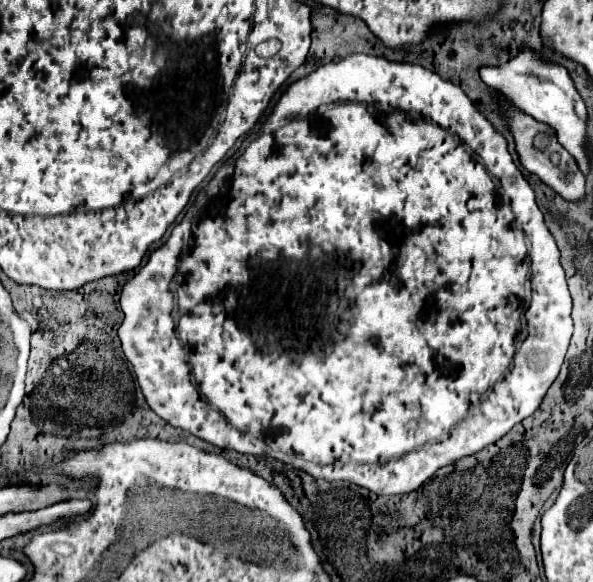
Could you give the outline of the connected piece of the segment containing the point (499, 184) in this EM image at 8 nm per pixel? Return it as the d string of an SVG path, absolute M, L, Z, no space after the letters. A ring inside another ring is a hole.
M351 54L339 62L323 64L309 76L287 86L263 122L261 136L241 152L231 174L219 176L217 170L213 180L197 194L183 222L185 220L187 232L183 226L175 226L167 242L153 250L147 264L125 282L119 300L125 318L117 328L117 336L125 358L133 364L149 408L171 426L187 430L219 448L271 456L311 474L313 478L323 478L327 482L347 480L383 496L409 494L435 474L435 470L483 450L505 436L515 424L531 416L539 408L563 364L565 352L539 352L539 344L569 344L573 320L572 298L567 290L565 272L559 264L559 250L535 202L535 192L515 166L507 150L507 140L483 118L465 92L419 64ZM331 102L337 104L323 112L319 110L321 104ZM185 234L187 244L183 240ZM175 272L181 276L177 288L169 282ZM526 282L531 282L532 300L525 310L527 336L521 340L519 330ZM237 316L239 322L233 322ZM413 450L415 458L403 458Z

